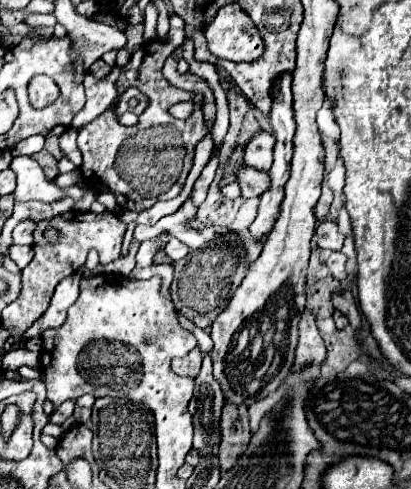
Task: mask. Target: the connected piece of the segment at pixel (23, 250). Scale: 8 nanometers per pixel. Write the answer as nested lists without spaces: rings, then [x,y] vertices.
[[[31,246],[10,247],[8,252],[10,258],[17,264],[20,270],[23,270],[34,257],[34,251]]]

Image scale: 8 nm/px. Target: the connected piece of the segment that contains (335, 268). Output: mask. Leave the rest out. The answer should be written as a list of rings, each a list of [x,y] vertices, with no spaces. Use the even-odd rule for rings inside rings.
[[[331,253],[329,259],[325,261],[325,265],[331,269],[333,277],[337,281],[343,281],[347,277],[347,269],[345,269],[345,263],[347,263],[347,257],[343,253]]]

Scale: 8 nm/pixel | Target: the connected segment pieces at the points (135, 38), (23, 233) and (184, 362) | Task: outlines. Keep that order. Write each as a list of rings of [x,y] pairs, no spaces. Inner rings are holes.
[[[129,25],[125,35],[127,35],[127,47],[125,49],[129,53],[133,53],[143,43],[143,25]]]
[[[25,219],[21,221],[15,229],[13,229],[13,243],[15,245],[33,245],[33,229],[37,227],[37,223],[33,219]]]
[[[195,347],[189,355],[185,355],[183,358],[173,359],[171,367],[180,376],[195,377],[199,373],[199,363],[201,363],[201,353]]]

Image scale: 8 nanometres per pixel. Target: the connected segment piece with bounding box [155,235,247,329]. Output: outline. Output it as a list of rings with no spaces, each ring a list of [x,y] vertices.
[[[225,235],[219,237],[217,243],[211,243],[203,249],[197,249],[193,255],[187,255],[179,261],[169,261],[163,253],[163,245],[161,245],[161,253],[157,253],[155,263],[171,263],[173,265],[173,283],[171,283],[171,301],[175,303],[175,311],[179,315],[185,315],[187,319],[191,319],[197,327],[205,329],[209,327],[215,317],[223,311],[225,303],[227,303],[227,295],[231,297],[233,291],[241,285],[245,273],[247,273],[247,259],[245,259],[245,249],[241,245],[241,241],[237,239],[237,235]]]

